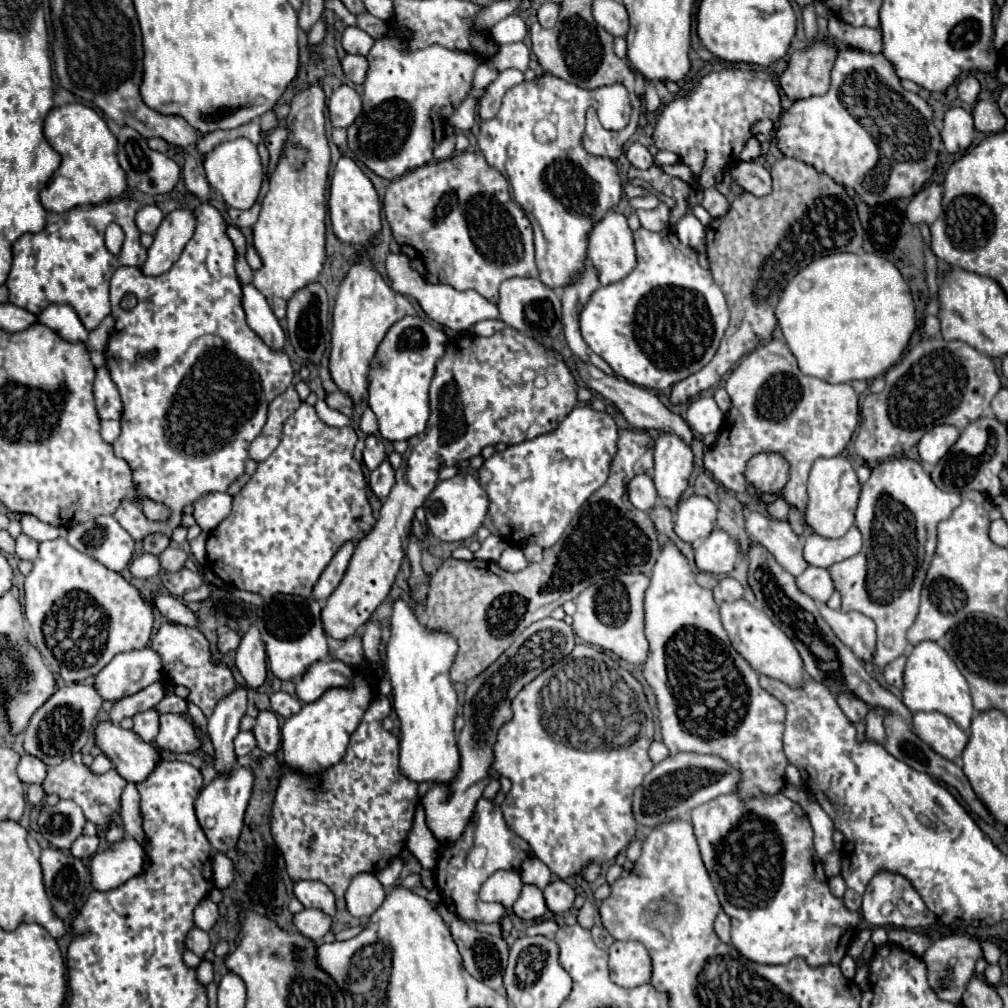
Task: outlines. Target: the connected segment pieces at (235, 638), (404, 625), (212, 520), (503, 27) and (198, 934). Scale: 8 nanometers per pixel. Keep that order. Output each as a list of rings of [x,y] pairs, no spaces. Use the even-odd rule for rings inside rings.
[[[230,630],[230,632],[226,632],[226,634],[222,634],[222,636],[218,638],[218,650],[220,650],[222,654],[228,654],[228,652],[236,650],[238,644],[240,644],[240,636],[238,636],[234,630]]]
[[[402,598],[394,602],[392,622],[390,622],[390,640],[386,646],[386,672],[390,676],[392,688],[394,688],[394,712],[400,718],[400,770],[404,776],[408,776],[414,782],[448,782],[456,774],[456,768],[460,766],[460,754],[456,748],[456,736],[454,736],[454,718],[456,718],[456,690],[448,676],[450,666],[454,664],[458,644],[456,638],[448,632],[436,632],[428,630],[418,622],[414,616],[414,610],[410,604]]]
[[[210,492],[194,502],[194,520],[204,532],[212,532],[230,512],[232,496],[226,492]]]
[[[510,14],[504,20],[500,20],[492,30],[490,38],[496,44],[510,44],[510,42],[522,42],[526,36],[526,24],[518,14]]]
[[[192,928],[190,932],[188,932],[188,936],[186,936],[186,948],[188,950],[192,950],[196,956],[204,956],[206,954],[206,950],[210,948],[210,938],[208,938],[208,932],[204,932],[204,930],[200,930],[200,928]]]

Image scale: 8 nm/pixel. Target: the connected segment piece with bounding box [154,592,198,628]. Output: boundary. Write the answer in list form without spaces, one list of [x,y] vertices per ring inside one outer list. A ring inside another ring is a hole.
[[[160,592],[154,594],[154,604],[160,610],[160,614],[166,616],[170,622],[184,624],[184,626],[190,626],[190,628],[194,628],[198,624],[198,618],[194,616],[194,612],[188,610],[182,600],[178,600],[170,594],[160,594]]]

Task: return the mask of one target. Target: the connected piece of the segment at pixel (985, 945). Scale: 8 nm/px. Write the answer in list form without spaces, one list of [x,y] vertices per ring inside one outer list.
[[[984,940],[981,942],[981,947],[983,956],[987,963],[998,964],[1001,956],[1001,949],[994,943],[990,943]]]

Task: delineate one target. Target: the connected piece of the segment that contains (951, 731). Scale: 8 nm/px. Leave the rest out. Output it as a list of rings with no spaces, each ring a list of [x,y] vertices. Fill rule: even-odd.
[[[914,712],[912,714],[912,732],[920,736],[936,754],[946,760],[954,760],[962,754],[968,734],[964,734],[952,718],[940,712]]]

